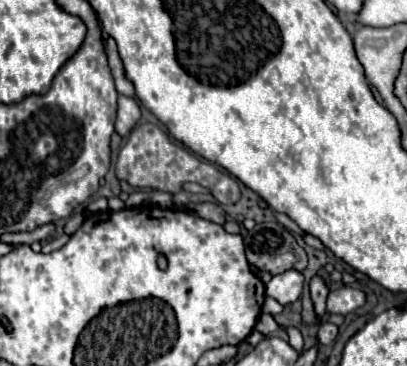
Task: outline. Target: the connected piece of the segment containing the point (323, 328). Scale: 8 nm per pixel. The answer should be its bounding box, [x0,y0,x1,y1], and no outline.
[316,323,338,345]

